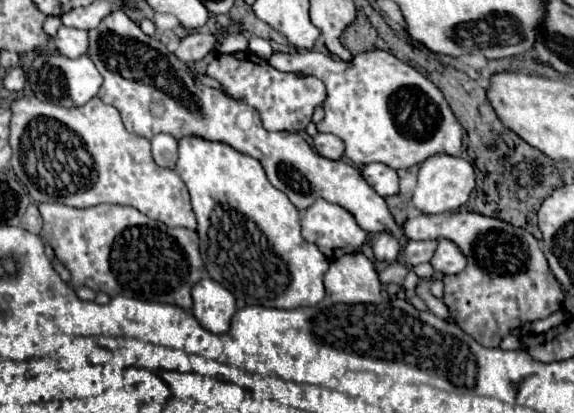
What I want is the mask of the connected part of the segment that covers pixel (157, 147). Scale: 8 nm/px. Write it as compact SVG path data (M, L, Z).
M155 134L151 138L153 160L163 168L175 168L177 162L177 140L171 134Z

